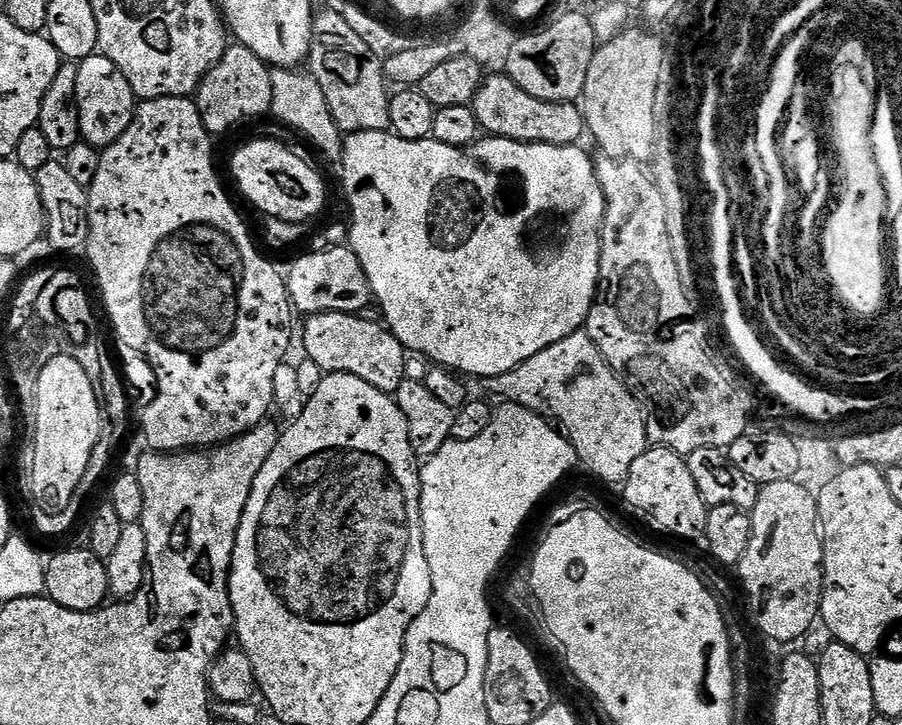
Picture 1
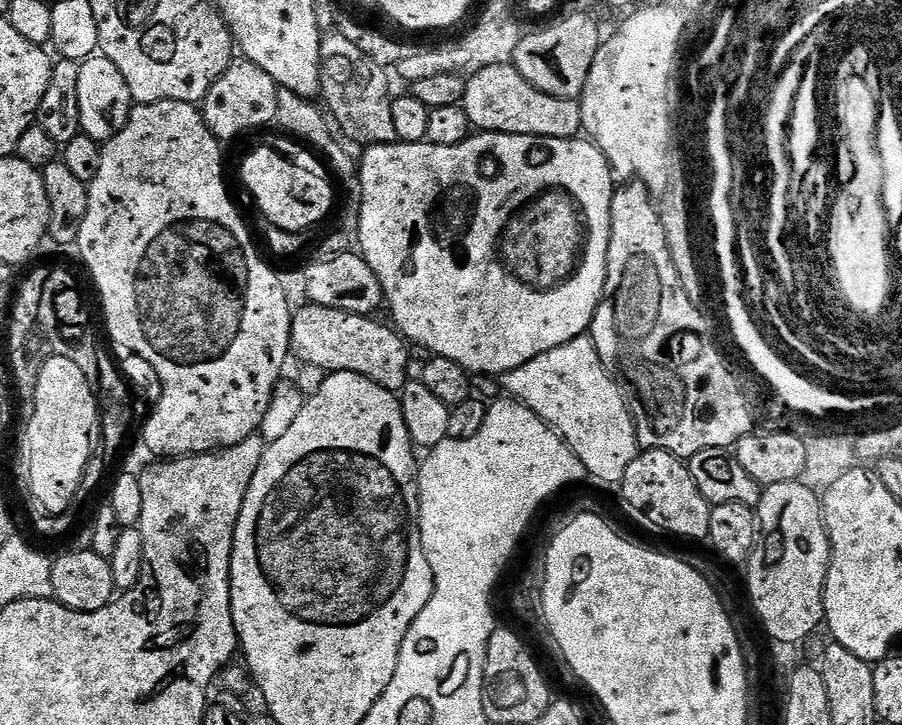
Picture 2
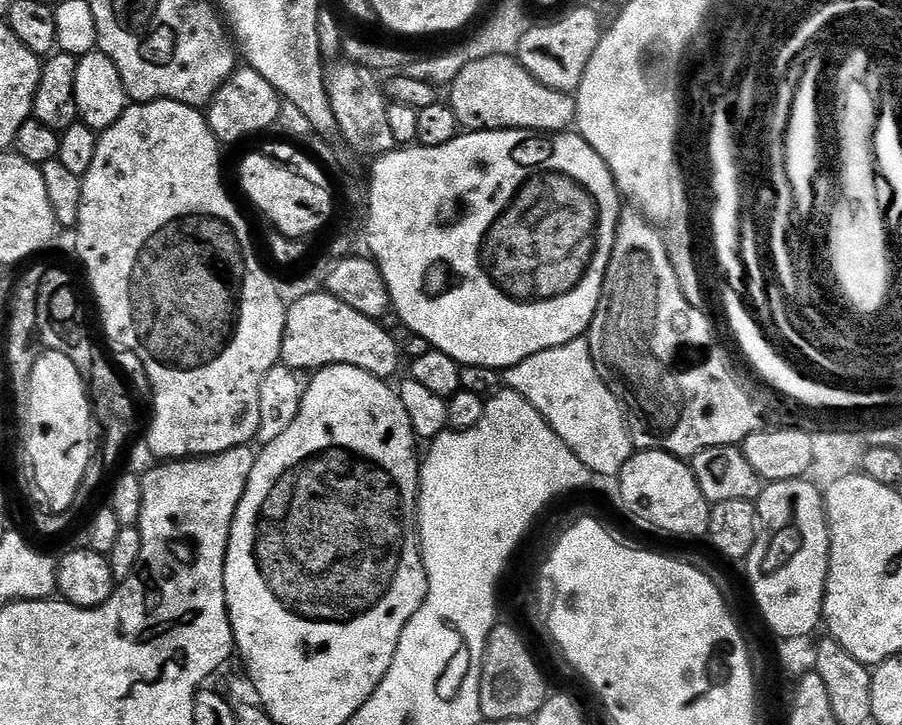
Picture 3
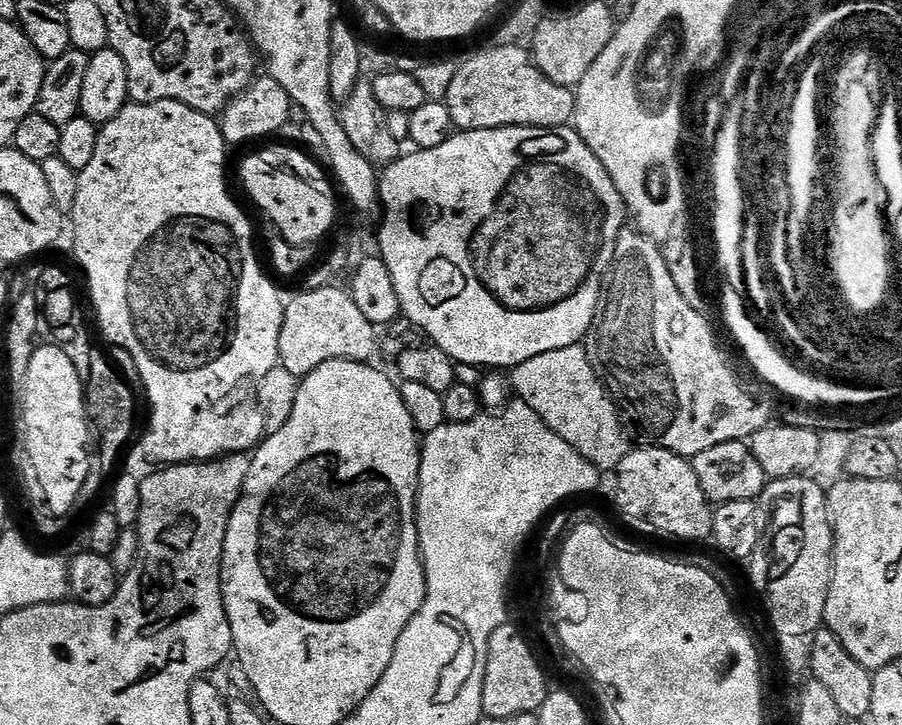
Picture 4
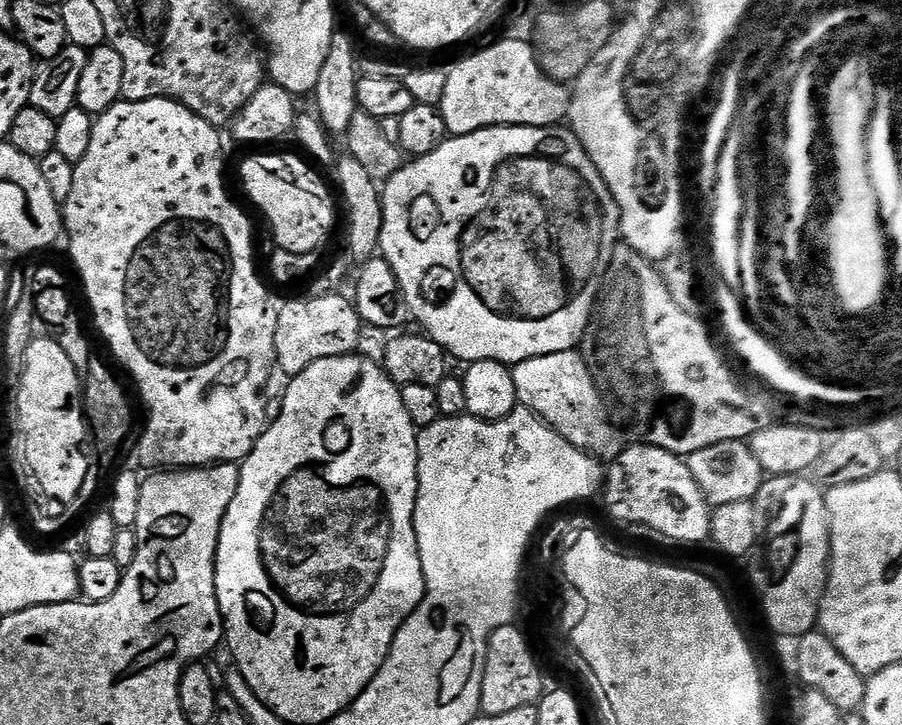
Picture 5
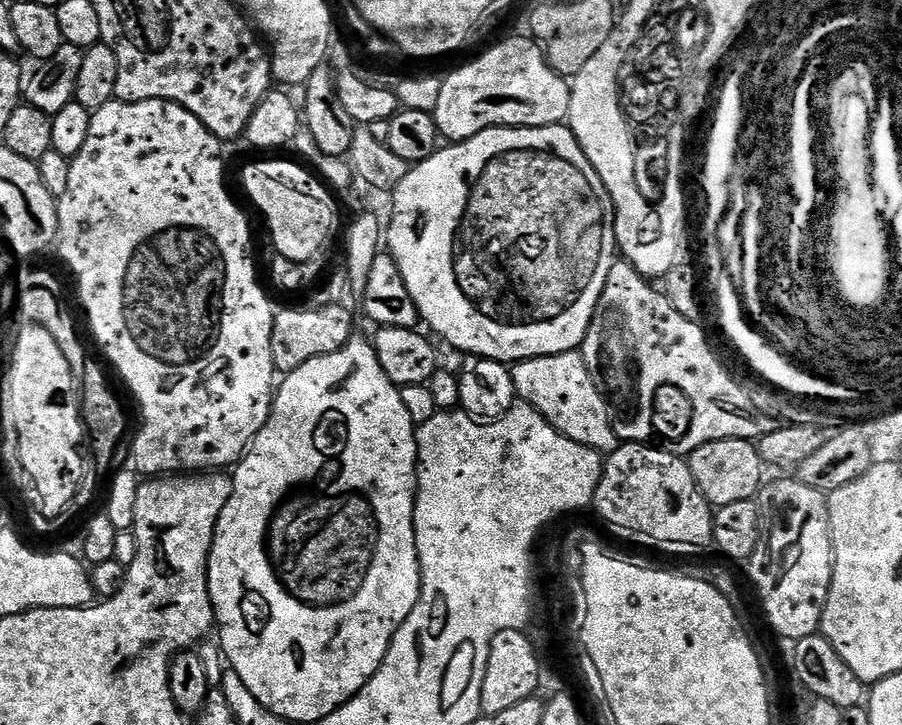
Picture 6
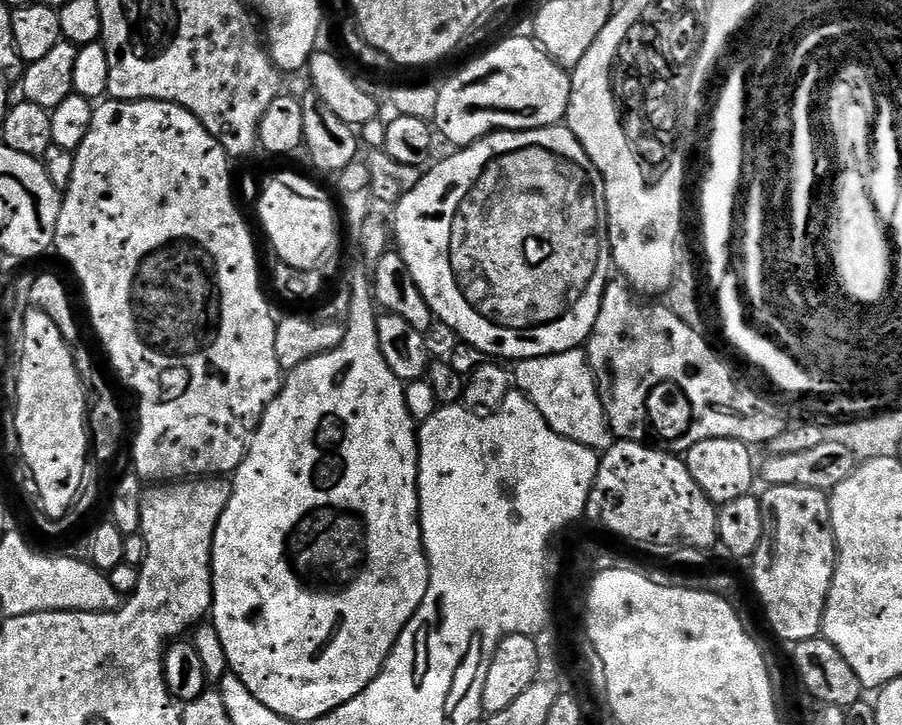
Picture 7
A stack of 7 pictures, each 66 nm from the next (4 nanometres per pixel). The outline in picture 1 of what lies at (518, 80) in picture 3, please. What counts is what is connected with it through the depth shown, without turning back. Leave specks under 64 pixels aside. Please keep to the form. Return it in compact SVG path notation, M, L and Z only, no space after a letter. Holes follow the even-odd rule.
M506 74L485 75L470 107L488 136L521 140L527 144L576 144L579 136L586 132L583 111L575 103L534 98L534 94L526 94L526 90Z

